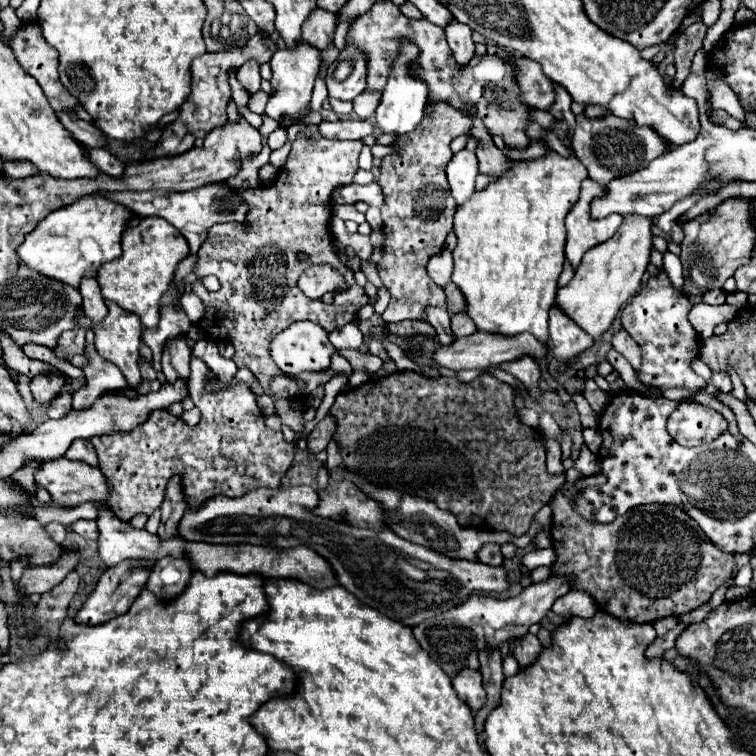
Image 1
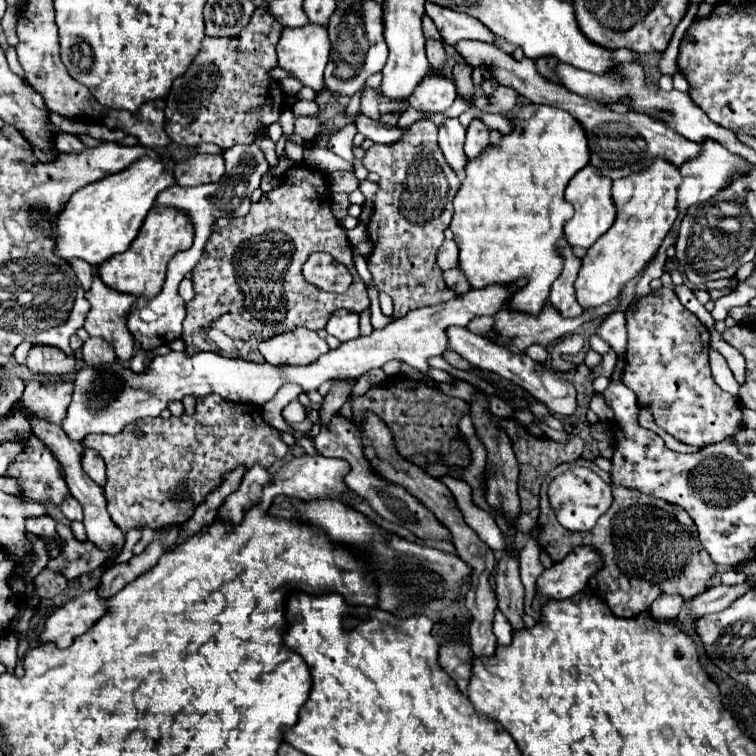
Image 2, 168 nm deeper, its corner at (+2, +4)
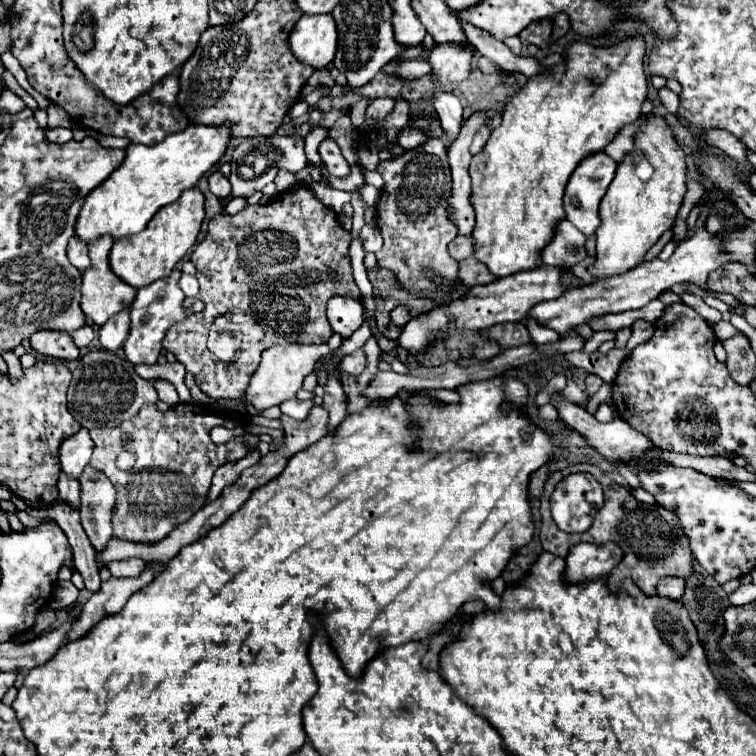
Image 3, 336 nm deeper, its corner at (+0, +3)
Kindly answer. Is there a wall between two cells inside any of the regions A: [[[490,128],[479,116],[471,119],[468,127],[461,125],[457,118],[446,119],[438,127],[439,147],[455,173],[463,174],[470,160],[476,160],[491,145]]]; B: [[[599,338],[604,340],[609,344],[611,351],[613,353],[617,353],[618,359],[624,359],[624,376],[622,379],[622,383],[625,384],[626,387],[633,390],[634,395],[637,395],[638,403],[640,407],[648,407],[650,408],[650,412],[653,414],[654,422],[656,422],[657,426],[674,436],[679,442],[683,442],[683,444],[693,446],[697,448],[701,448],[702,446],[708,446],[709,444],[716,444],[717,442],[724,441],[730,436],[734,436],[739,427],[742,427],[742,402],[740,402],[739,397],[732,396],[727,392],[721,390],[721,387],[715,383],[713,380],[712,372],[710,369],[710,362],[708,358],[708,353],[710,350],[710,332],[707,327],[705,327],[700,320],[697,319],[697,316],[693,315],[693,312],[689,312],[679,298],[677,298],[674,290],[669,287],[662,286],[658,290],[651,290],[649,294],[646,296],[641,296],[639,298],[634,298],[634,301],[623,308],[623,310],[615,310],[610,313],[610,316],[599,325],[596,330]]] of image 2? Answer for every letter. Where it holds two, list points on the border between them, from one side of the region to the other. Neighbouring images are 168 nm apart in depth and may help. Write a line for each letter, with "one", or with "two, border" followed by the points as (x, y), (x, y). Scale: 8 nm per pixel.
A: two, border (466, 127), (463, 150), (469, 160)
B: two, border (623, 310), (627, 333), (624, 358)

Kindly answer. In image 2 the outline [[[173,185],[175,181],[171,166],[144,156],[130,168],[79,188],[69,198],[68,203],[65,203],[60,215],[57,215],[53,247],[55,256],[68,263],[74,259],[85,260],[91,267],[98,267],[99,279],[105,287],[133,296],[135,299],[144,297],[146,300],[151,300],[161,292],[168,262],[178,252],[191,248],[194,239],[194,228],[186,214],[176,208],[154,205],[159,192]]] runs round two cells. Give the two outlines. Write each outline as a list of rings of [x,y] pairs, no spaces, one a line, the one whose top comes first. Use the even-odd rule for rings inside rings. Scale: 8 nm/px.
[[[144,156],[130,168],[79,188],[57,215],[53,247],[55,256],[61,257],[64,262],[81,259],[91,267],[99,267],[111,256],[122,254],[136,239],[156,196],[173,185],[171,166]]]
[[[154,205],[141,225],[136,239],[129,245],[129,248],[120,255],[111,256],[98,267],[99,279],[114,291],[122,292],[125,295],[144,297],[151,300],[161,292],[165,281],[168,262],[178,252],[191,248],[194,239],[194,228],[189,217],[176,208]]]

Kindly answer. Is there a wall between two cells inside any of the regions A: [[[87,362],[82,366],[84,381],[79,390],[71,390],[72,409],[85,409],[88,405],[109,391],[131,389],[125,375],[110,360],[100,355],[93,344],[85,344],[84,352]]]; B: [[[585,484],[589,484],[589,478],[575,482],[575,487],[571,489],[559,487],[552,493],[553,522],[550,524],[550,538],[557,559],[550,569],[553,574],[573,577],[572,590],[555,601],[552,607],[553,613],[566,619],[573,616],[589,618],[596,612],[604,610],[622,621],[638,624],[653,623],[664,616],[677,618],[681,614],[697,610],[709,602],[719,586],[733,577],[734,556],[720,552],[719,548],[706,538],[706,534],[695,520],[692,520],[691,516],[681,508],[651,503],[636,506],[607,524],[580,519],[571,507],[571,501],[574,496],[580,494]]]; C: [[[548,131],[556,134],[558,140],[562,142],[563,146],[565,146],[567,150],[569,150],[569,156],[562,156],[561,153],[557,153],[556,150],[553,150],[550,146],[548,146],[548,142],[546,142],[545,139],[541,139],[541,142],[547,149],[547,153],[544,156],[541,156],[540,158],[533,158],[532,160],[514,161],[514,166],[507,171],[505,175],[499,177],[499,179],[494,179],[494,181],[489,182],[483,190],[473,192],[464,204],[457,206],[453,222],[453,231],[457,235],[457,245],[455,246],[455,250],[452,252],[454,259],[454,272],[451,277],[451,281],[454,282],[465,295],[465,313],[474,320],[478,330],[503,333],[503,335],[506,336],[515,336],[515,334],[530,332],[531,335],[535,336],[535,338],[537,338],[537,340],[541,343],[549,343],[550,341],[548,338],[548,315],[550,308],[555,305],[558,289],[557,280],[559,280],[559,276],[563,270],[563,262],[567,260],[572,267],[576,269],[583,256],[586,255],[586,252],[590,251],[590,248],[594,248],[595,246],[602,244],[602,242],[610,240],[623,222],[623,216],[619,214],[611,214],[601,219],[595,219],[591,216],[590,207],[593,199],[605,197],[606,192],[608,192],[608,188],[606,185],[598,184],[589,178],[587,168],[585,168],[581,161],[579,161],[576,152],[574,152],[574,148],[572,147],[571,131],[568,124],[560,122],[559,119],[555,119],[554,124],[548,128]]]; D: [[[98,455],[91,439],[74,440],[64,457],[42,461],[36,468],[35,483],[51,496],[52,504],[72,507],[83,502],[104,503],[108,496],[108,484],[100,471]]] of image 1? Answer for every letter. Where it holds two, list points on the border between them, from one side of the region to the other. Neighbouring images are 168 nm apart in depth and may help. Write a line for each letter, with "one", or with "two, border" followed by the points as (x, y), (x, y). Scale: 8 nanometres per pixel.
A: one
B: two, border (572, 590), (582, 589), (586, 591), (600, 609)
C: two, border (587, 175), (580, 182), (576, 201), (564, 217), (566, 259)
D: two, border (63, 457), (74, 459), (78, 463), (97, 467)

